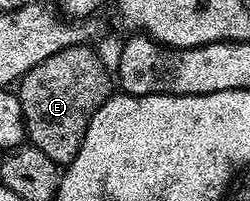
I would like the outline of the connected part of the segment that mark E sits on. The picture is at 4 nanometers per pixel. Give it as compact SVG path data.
M94 46L63 47L53 57L45 57L36 67L31 67L17 83L17 94L21 101L21 109L27 126L27 139L30 146L41 149L45 157L53 162L66 165L77 157L77 149L81 149L81 141L85 137L85 129L97 113L97 109L113 94L113 75L107 72L108 64L100 59Z

